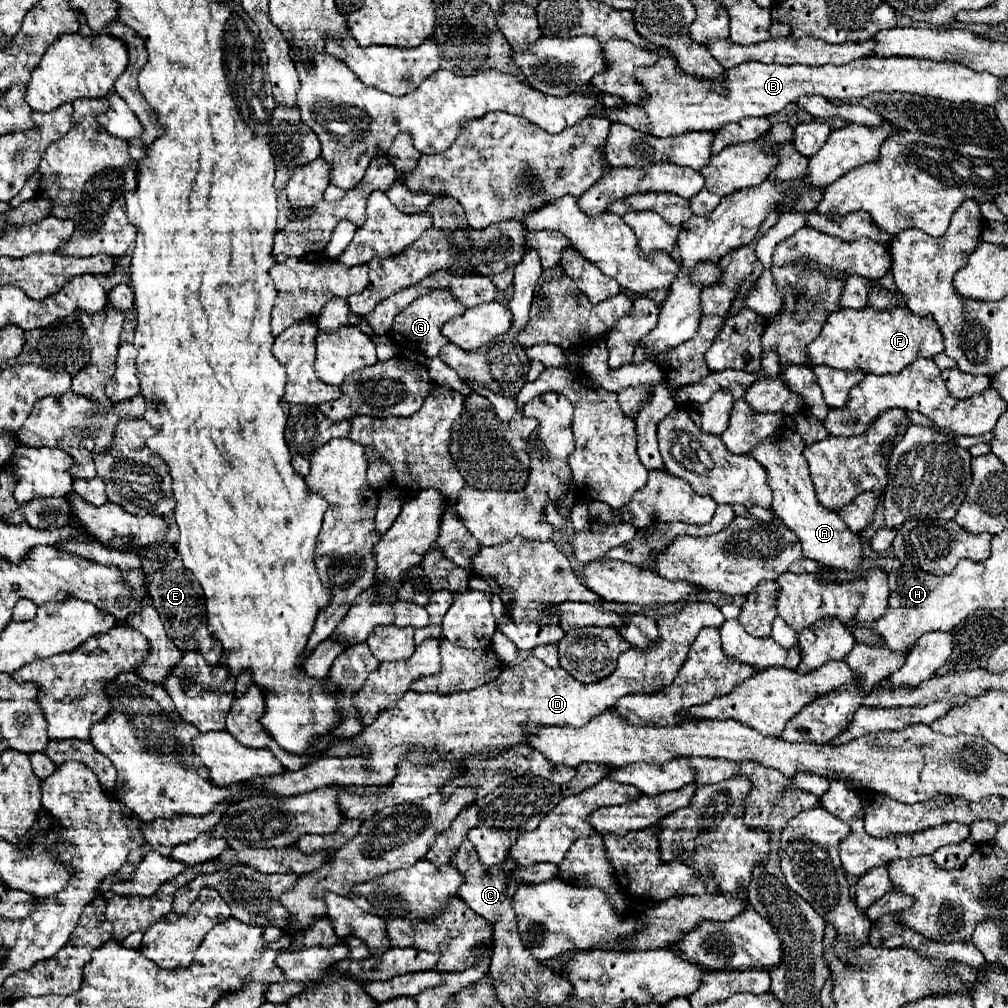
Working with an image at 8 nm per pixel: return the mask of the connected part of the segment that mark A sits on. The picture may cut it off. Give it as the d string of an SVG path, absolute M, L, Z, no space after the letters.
M783 426L777 432L773 432L773 436L763 440L761 446L753 448L753 452L749 452L747 456L753 456L767 470L767 484L773 490L771 510L777 518L781 518L781 522L789 530L793 530L799 536L805 556L827 568L857 572L863 560L861 540L857 534L849 530L849 526L837 516L837 512L825 510L817 502L815 486L809 476L805 458L801 454L803 448L805 448L805 442L801 440L801 436L797 436L795 430Z

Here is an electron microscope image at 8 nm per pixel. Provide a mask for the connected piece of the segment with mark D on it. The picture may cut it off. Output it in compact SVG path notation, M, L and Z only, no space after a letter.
M691 602L681 612L667 616L667 618L661 618L657 622L661 640L655 642L649 652L641 652L639 648L627 650L625 654L619 656L617 670L597 684L581 684L563 668L549 668L541 660L537 660L535 656L529 656L513 668L503 668L501 676L495 682L485 684L481 688L475 688L471 692L457 692L457 694L441 696L441 694L417 694L417 692L409 690L397 702L397 708L381 712L379 718L371 726L365 728L363 734L355 736L357 744L369 744L371 746L369 758L361 758L361 756L327 758L327 756L323 756L323 758L317 758L315 762L303 766L297 772L283 772L283 774L275 774L275 776L257 776L257 778L247 780L245 784L269 790L271 794L277 794L277 796L289 798L289 796L299 796L299 794L323 788L323 786L353 786L353 784L383 786L383 784L389 784L397 774L395 768L399 766L399 760L403 760L403 758L407 758L413 764L431 764L431 762L439 762L439 760L463 762L467 758L479 758L479 760L495 758L495 756L503 754L505 750L525 742L523 732L533 732L533 730L537 732L539 726L569 726L569 724L585 726L593 716L615 708L615 704L621 696L661 692L661 688L667 688L669 684L673 684L673 678L677 676L677 670L685 662L689 646L697 638L699 630L705 626L721 628L723 622L725 622L725 616L721 614L721 610L717 606L707 604L707 602Z

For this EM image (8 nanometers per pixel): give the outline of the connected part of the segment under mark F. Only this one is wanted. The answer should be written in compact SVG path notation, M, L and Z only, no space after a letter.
M899 304L899 308L887 310L865 306L863 310L845 308L829 314L821 334L809 344L807 356L811 366L825 364L837 370L861 370L865 374L897 374L915 358L933 358L943 350L943 336L933 316L917 316L905 304Z

